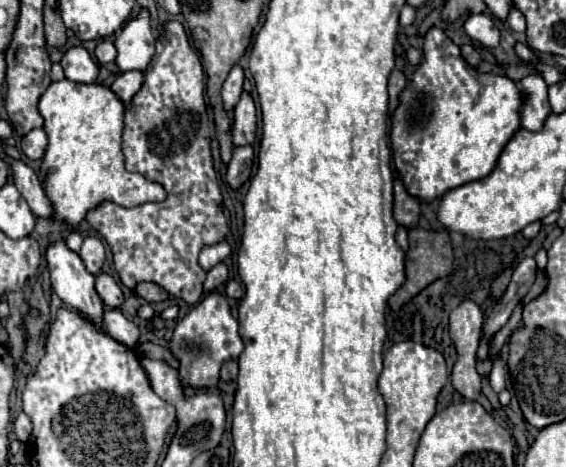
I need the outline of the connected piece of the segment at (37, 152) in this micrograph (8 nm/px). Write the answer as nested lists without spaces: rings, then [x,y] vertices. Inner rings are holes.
[[[32,129],[28,135],[22,137],[20,149],[28,159],[42,159],[46,145],[48,145],[48,137],[44,129]]]

